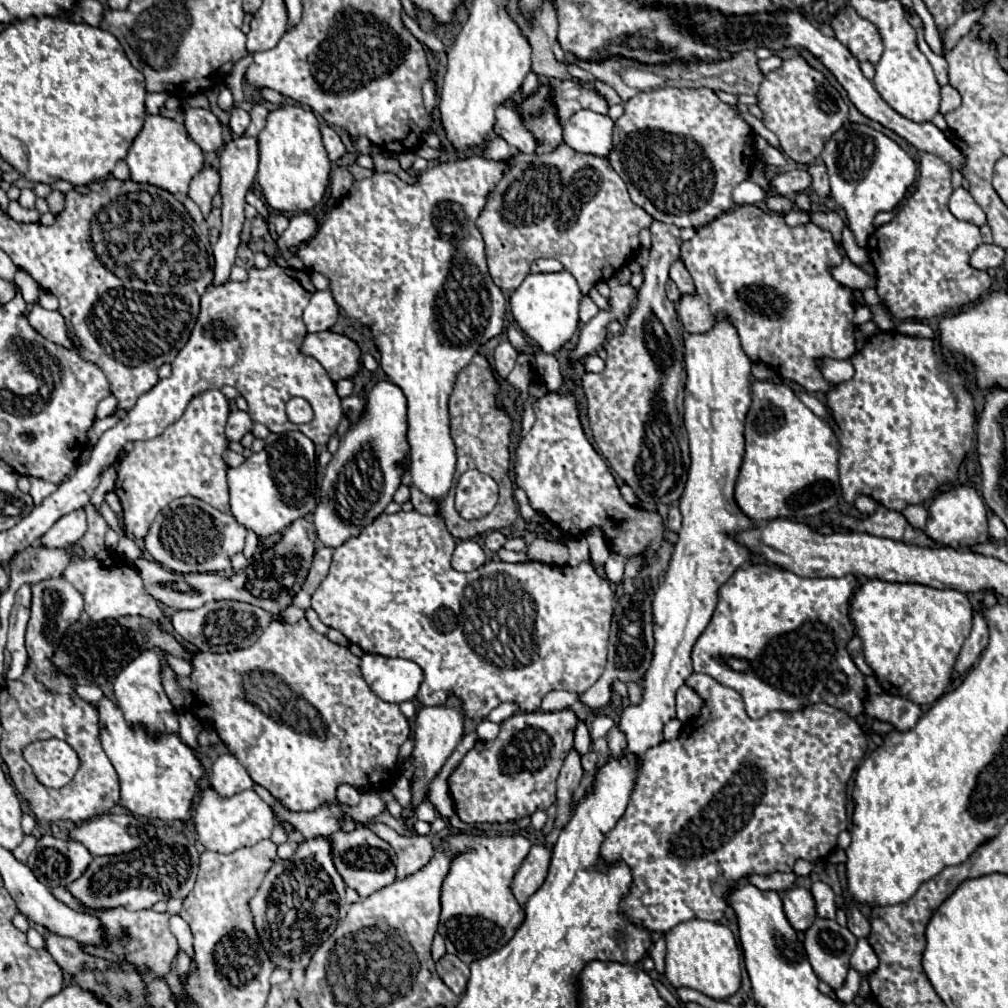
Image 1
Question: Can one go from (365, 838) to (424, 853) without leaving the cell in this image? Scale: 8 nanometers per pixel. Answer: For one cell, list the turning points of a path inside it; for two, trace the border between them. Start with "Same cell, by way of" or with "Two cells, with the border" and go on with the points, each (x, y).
Two cells, with the border (368, 824), (382, 840), (387, 841), (395, 850), (398, 859), (396, 879)

